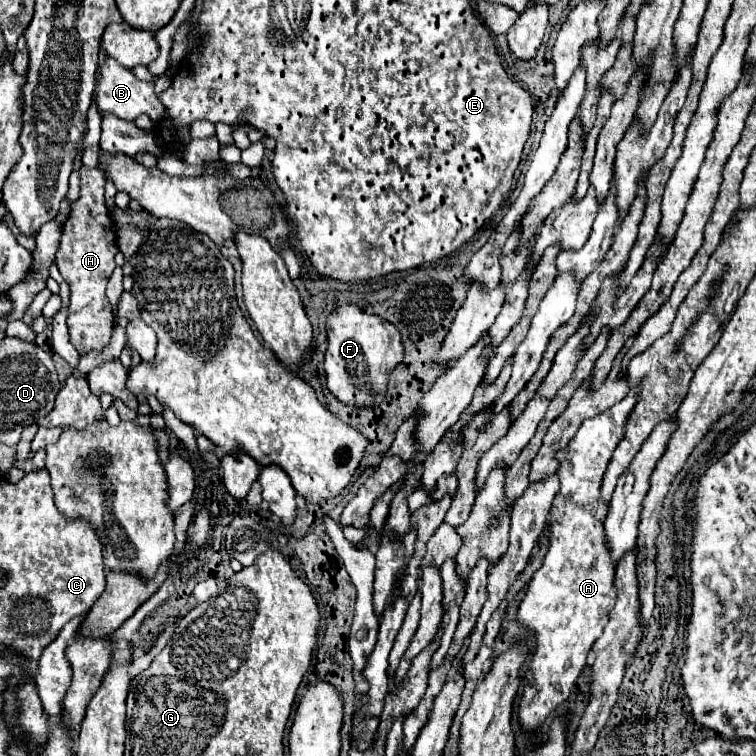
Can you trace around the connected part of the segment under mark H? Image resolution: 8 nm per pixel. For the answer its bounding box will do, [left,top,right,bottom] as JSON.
[58,168,116,354]

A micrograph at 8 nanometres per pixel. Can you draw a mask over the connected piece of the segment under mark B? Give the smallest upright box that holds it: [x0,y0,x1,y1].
[96,57,162,122]

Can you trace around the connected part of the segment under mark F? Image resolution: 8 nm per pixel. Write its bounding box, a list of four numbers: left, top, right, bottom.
[326,304,402,406]

